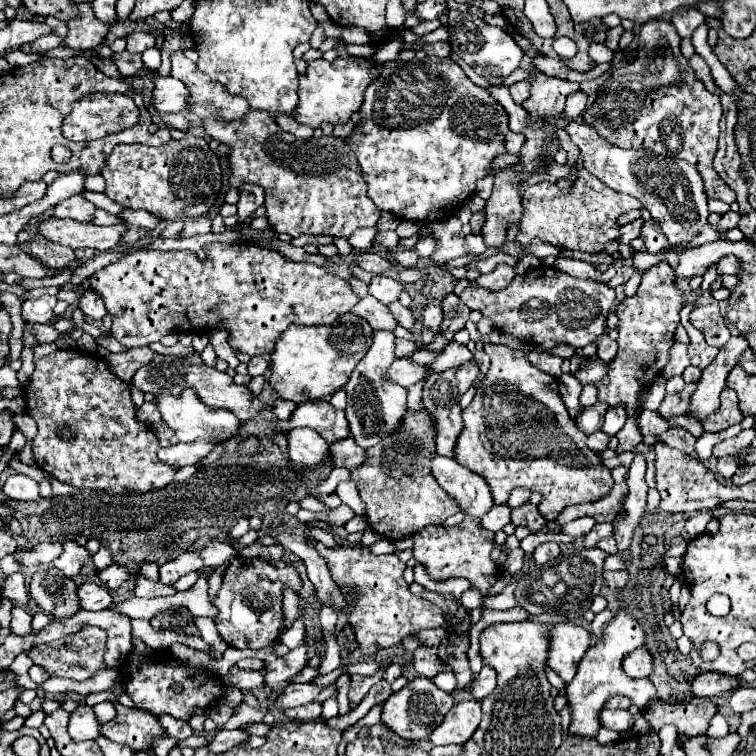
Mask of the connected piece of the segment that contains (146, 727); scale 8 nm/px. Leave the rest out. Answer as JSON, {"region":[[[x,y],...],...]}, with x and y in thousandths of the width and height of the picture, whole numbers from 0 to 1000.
{"region":[[[153,931],[153,942],[153,950],[132,963],[135,971],[153,984],[167,984],[180,995],[201,989],[201,981],[206,976],[220,974],[220,966],[198,942],[188,942],[183,937],[164,937],[161,931]]]}

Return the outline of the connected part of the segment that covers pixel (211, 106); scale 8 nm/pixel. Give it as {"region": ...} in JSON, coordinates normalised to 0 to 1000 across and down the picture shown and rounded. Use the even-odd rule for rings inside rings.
{"region":[[[241,66],[228,71],[228,95],[230,103],[241,106],[251,119],[251,132],[257,140],[257,151],[267,159],[286,156],[291,161],[317,159],[331,148],[331,138],[320,132],[320,127],[304,127],[294,111],[278,106],[259,90],[257,82],[251,82]]]}

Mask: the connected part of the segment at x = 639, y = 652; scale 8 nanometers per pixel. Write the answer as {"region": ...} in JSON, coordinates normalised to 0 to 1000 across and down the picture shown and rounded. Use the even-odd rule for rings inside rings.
{"region":[[[854,854],[841,857],[839,862],[833,862],[833,868],[825,870],[823,884],[833,897],[857,897],[865,884],[865,870]]]}

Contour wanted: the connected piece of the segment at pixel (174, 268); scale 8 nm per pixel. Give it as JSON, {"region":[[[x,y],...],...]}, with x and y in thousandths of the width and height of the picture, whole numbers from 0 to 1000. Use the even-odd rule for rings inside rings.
{"region":[[[283,320],[270,325],[265,333],[183,331],[124,360],[119,365],[119,376],[138,394],[140,410],[148,418],[148,444],[164,458],[196,458],[228,439],[275,444],[283,437],[296,437],[307,463],[328,471],[357,468],[362,463],[362,450],[384,429],[439,429],[444,421],[463,413],[463,407],[476,397],[460,370],[437,362],[426,352],[381,344],[368,331],[336,320]]]}

